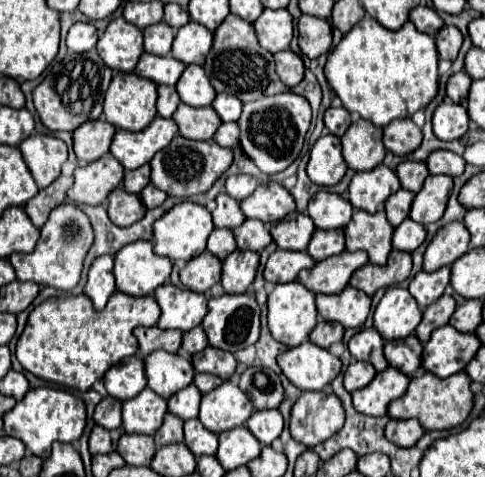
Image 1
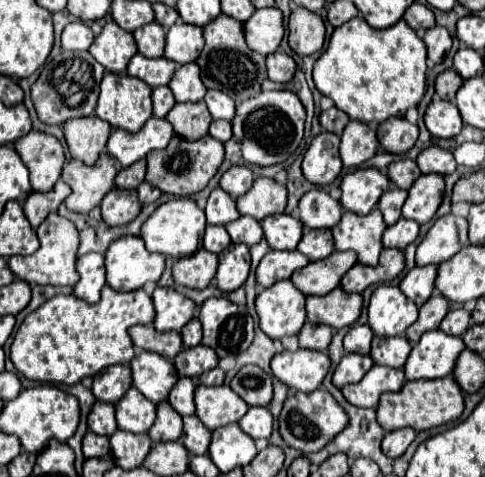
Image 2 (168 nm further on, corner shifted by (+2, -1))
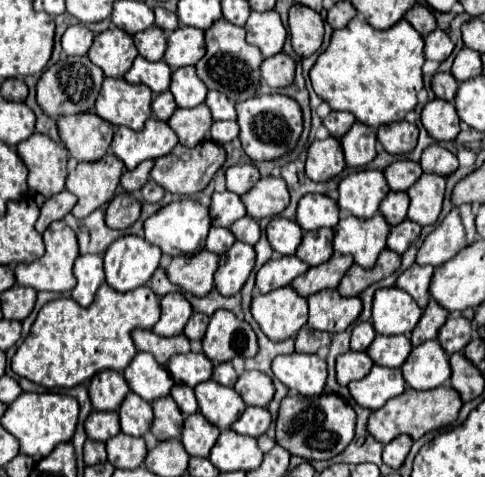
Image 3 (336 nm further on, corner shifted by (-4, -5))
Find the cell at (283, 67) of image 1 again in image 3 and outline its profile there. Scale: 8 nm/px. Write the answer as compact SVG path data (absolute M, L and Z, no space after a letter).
M280 52L260 64L260 76L270 88L286 88L294 82L294 66L294 60L288 54Z

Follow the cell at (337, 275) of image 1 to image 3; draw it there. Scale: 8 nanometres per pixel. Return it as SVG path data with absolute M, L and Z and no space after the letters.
M336 254L328 262L308 268L306 274L294 278L292 288L304 298L308 298L310 294L316 294L320 290L326 290L326 288L336 288L352 264L354 264L352 256Z

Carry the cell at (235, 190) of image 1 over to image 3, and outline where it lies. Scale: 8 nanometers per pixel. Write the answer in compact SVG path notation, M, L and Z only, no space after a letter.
M234 164L226 170L226 188L234 194L246 194L260 180L260 172L254 164Z

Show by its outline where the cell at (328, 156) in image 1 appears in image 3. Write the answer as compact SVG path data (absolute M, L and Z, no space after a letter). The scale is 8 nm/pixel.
M328 136L326 140L314 140L310 144L306 158L306 174L310 180L326 182L338 176L344 170L344 166L344 154L336 138Z

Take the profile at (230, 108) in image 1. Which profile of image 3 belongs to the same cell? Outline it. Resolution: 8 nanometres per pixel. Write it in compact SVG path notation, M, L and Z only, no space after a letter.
M210 90L206 96L206 104L212 110L214 120L236 120L234 104L228 100L228 96L222 96L222 92Z

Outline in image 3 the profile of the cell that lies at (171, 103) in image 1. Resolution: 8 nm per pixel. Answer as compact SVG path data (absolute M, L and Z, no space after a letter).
M162 92L162 94L154 96L154 100L152 100L152 114L158 120L164 120L166 122L172 116L174 110L176 110L176 102L174 102L172 92Z

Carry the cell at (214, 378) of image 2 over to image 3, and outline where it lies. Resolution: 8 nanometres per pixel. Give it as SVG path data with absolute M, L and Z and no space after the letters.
M224 362L224 364L218 364L214 368L214 374L212 374L212 380L216 380L218 384L224 384L224 386L234 386L238 374L234 370L234 366L230 362Z

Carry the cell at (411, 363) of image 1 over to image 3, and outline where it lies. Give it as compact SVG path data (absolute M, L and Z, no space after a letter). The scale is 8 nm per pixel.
M376 336L376 340L368 346L368 356L374 364L388 366L388 368L400 368L408 352L412 350L412 344L406 336Z

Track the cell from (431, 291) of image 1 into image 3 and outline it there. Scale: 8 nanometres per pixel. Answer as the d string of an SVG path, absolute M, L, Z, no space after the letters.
M412 264L408 270L404 270L398 280L396 280L396 288L402 288L406 290L420 308L426 308L428 304L428 284L430 284L430 278L432 278L432 272L434 268L432 266L418 266L418 264Z

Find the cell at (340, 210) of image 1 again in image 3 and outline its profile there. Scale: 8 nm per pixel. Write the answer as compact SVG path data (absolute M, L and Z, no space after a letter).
M308 194L300 200L296 222L304 232L316 228L334 228L338 224L338 204L324 194Z

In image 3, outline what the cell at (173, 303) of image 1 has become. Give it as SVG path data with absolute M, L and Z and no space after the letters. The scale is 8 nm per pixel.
M172 292L172 294L166 294L160 300L160 304L162 304L162 318L156 322L152 332L158 336L180 334L184 330L188 318L192 316L190 302L180 292Z

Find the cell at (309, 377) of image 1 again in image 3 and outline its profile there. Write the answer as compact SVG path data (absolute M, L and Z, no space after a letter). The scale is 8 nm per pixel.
M288 354L272 360L274 376L300 396L320 396L326 384L326 362L316 354Z

